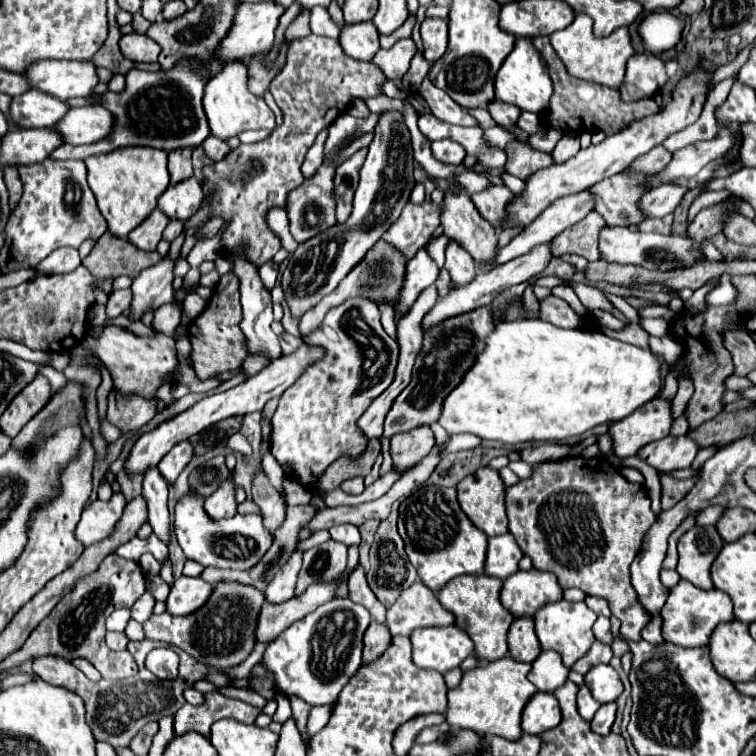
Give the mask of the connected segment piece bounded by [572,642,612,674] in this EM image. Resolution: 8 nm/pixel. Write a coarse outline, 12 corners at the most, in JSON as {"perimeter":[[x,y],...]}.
{"perimeter":[[594,642],[572,666],[586,674],[596,664],[608,664],[612,648]]}

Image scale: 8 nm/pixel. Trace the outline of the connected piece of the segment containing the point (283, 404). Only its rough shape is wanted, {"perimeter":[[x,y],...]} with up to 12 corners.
{"perimeter":[[350,298],[304,342],[322,348],[282,394],[270,452],[310,490],[368,438],[398,344]]}

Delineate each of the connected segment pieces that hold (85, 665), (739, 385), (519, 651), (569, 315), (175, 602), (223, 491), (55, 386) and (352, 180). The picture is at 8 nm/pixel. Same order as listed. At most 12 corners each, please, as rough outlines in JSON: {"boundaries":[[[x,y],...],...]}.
{"boundaries":[[[84,658],[74,660],[78,670],[98,682],[102,678],[100,672]],[[736,374],[728,377],[724,387],[738,391],[754,384],[747,377]],[[532,618],[508,630],[508,656],[534,662],[540,652]],[[548,296],[540,318],[562,328],[590,328],[590,320],[562,298]],[[180,576],[166,608],[176,616],[194,614],[214,586]],[[232,478],[206,498],[204,510],[216,520],[236,514]],[[42,365],[40,374],[48,379],[53,393],[67,383],[64,374]],[[358,150],[336,168],[336,218],[346,222],[352,210],[358,172],[366,158]]]}

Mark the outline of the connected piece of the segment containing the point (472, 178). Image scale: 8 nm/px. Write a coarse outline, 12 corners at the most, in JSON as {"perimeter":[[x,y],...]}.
{"perimeter":[[464,172],[458,182],[470,194],[482,192],[492,186],[486,176]]}

